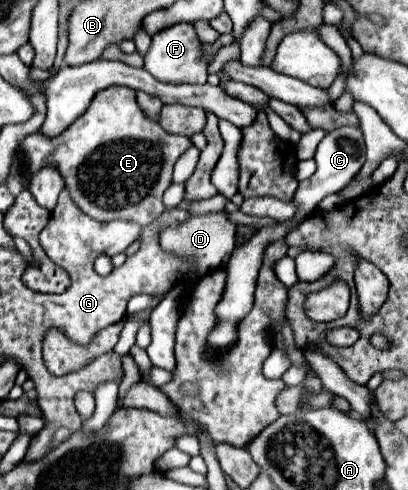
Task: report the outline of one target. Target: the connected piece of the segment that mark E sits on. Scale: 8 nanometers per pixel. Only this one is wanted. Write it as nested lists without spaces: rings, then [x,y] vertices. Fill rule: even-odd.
[[[110,86],[100,90],[92,98],[88,110],[80,118],[76,118],[74,124],[70,124],[60,136],[44,138],[42,132],[34,132],[20,142],[20,146],[16,148],[16,156],[24,162],[22,176],[26,176],[26,184],[44,166],[54,166],[56,170],[60,170],[70,198],[90,218],[126,220],[148,226],[156,220],[156,216],[166,212],[166,206],[162,204],[162,194],[172,182],[172,168],[180,152],[184,152],[188,146],[192,146],[188,136],[168,134],[164,128],[160,128],[160,124],[150,122],[150,118],[142,114],[136,104],[136,90],[128,86]]]

